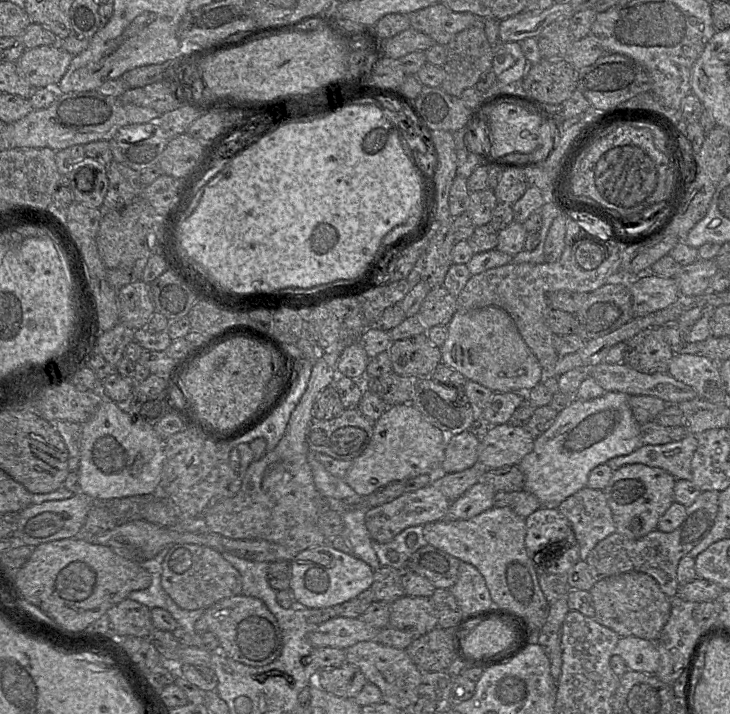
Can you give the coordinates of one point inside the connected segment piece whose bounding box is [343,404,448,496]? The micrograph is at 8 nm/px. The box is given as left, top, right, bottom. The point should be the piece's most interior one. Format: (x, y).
(404, 444)

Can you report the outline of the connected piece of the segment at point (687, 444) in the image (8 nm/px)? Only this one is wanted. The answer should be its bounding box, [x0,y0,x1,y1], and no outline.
[606,434,697,481]

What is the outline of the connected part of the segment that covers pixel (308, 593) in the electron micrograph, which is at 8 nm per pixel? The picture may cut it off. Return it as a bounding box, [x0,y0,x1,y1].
[290,545,374,609]

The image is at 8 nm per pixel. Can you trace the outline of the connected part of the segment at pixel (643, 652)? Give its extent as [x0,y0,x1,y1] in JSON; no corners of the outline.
[614,636,660,674]

